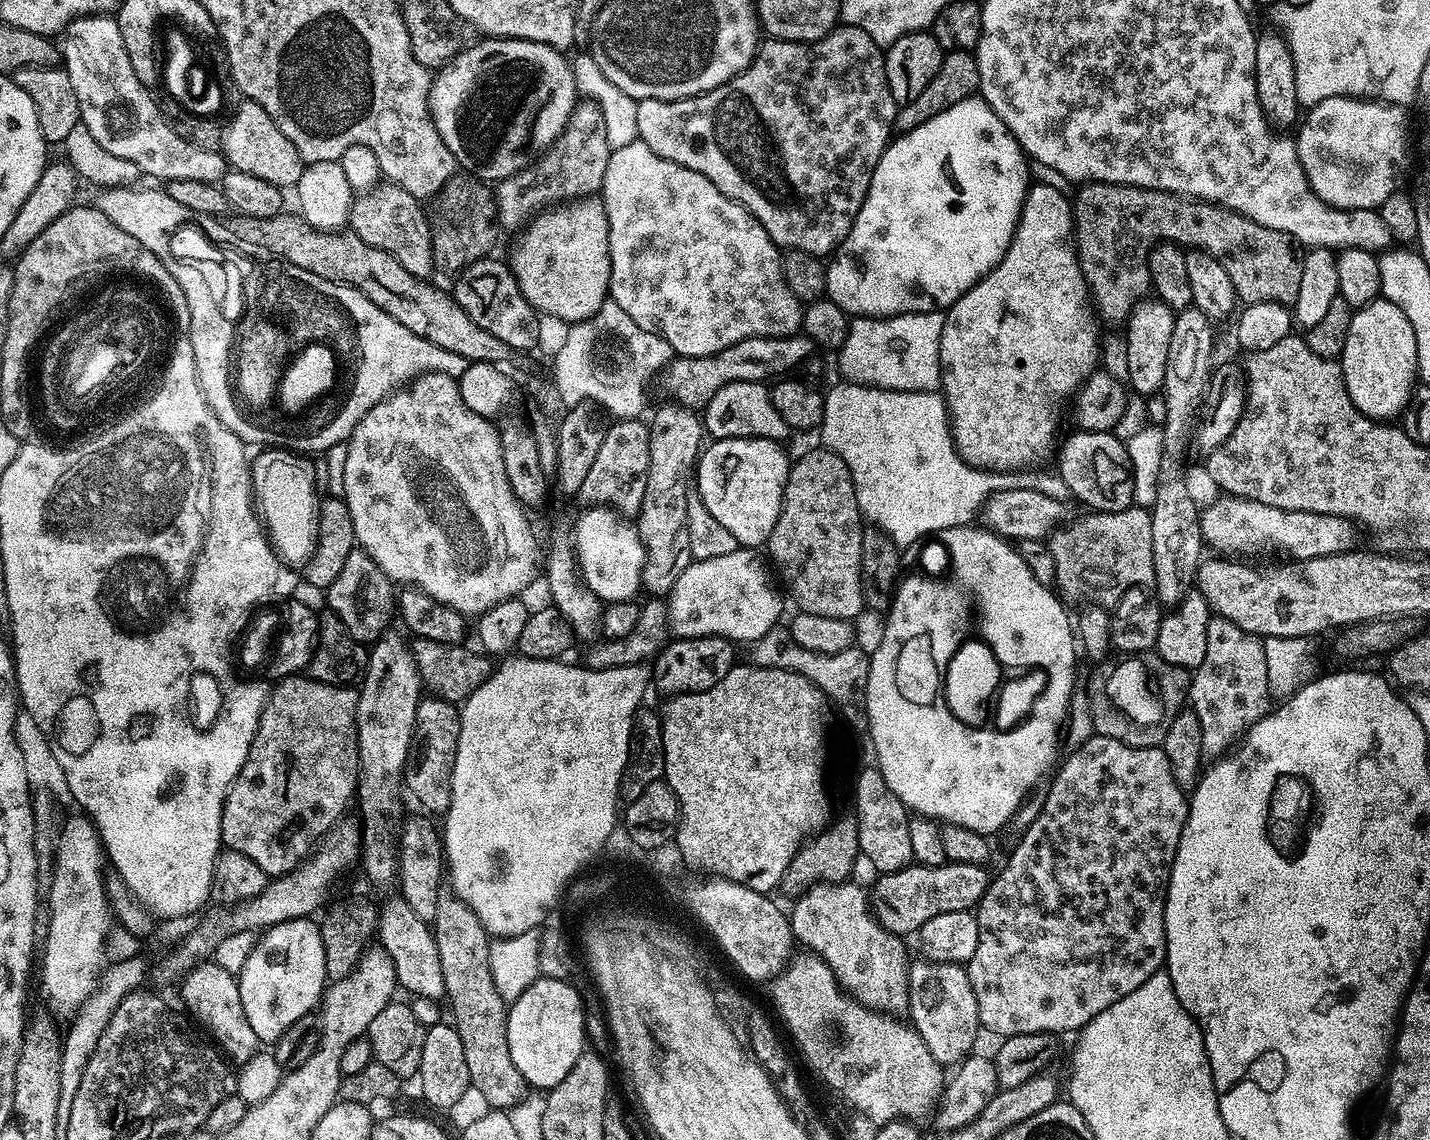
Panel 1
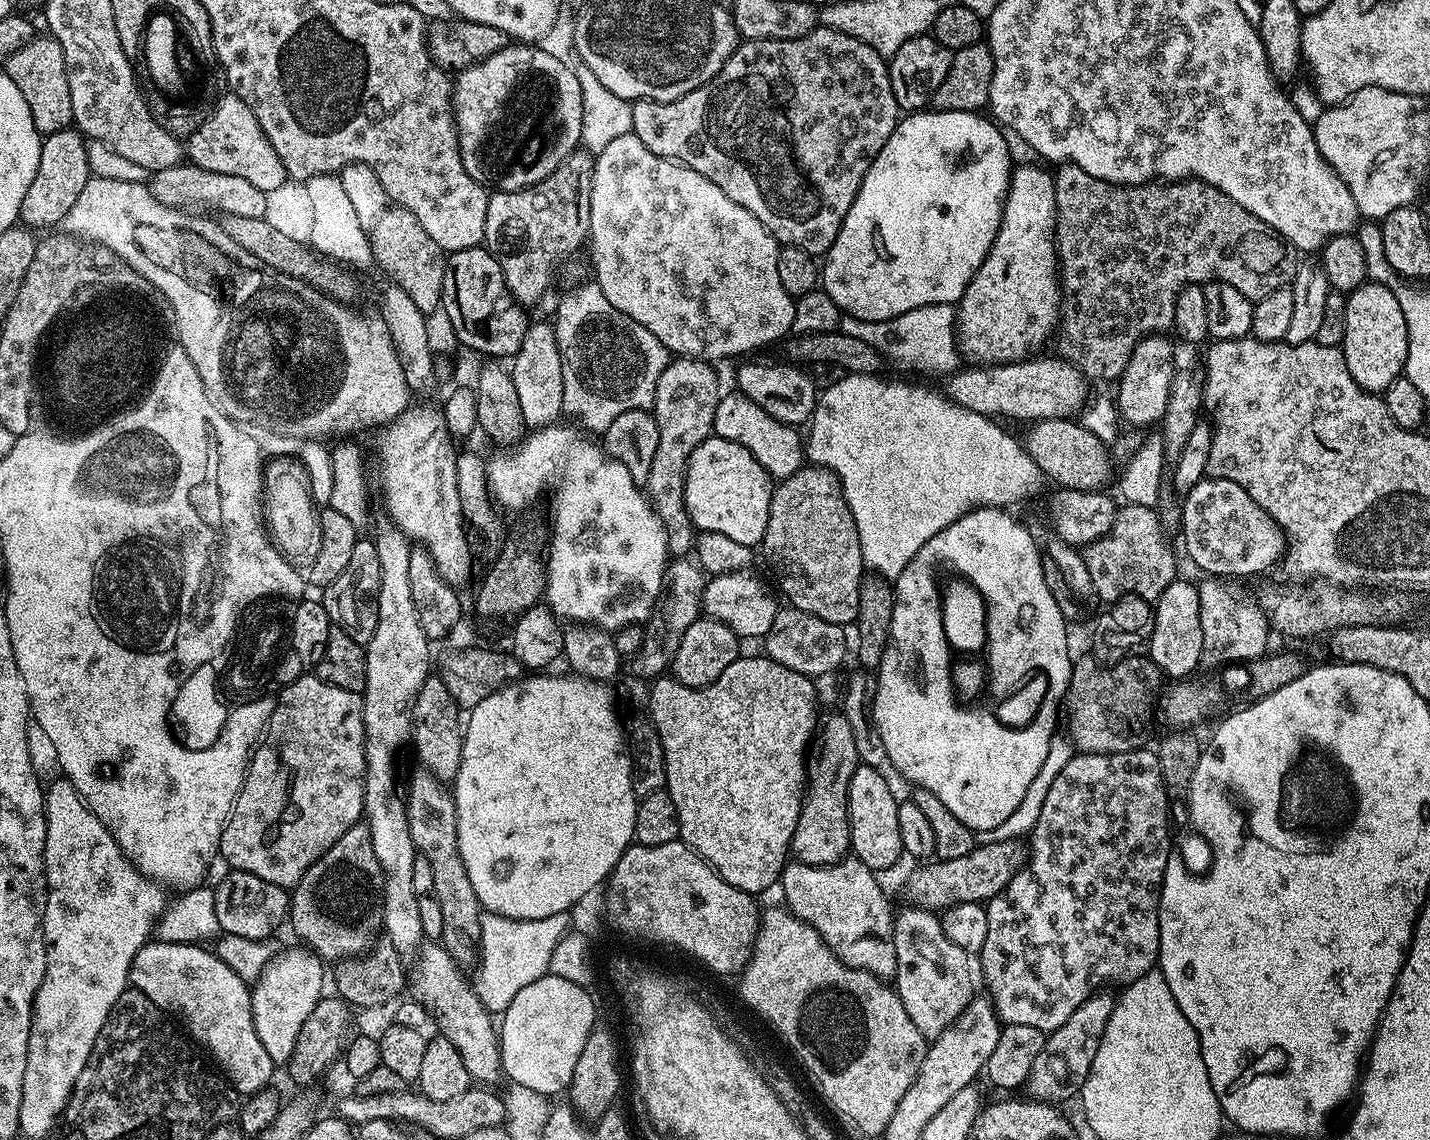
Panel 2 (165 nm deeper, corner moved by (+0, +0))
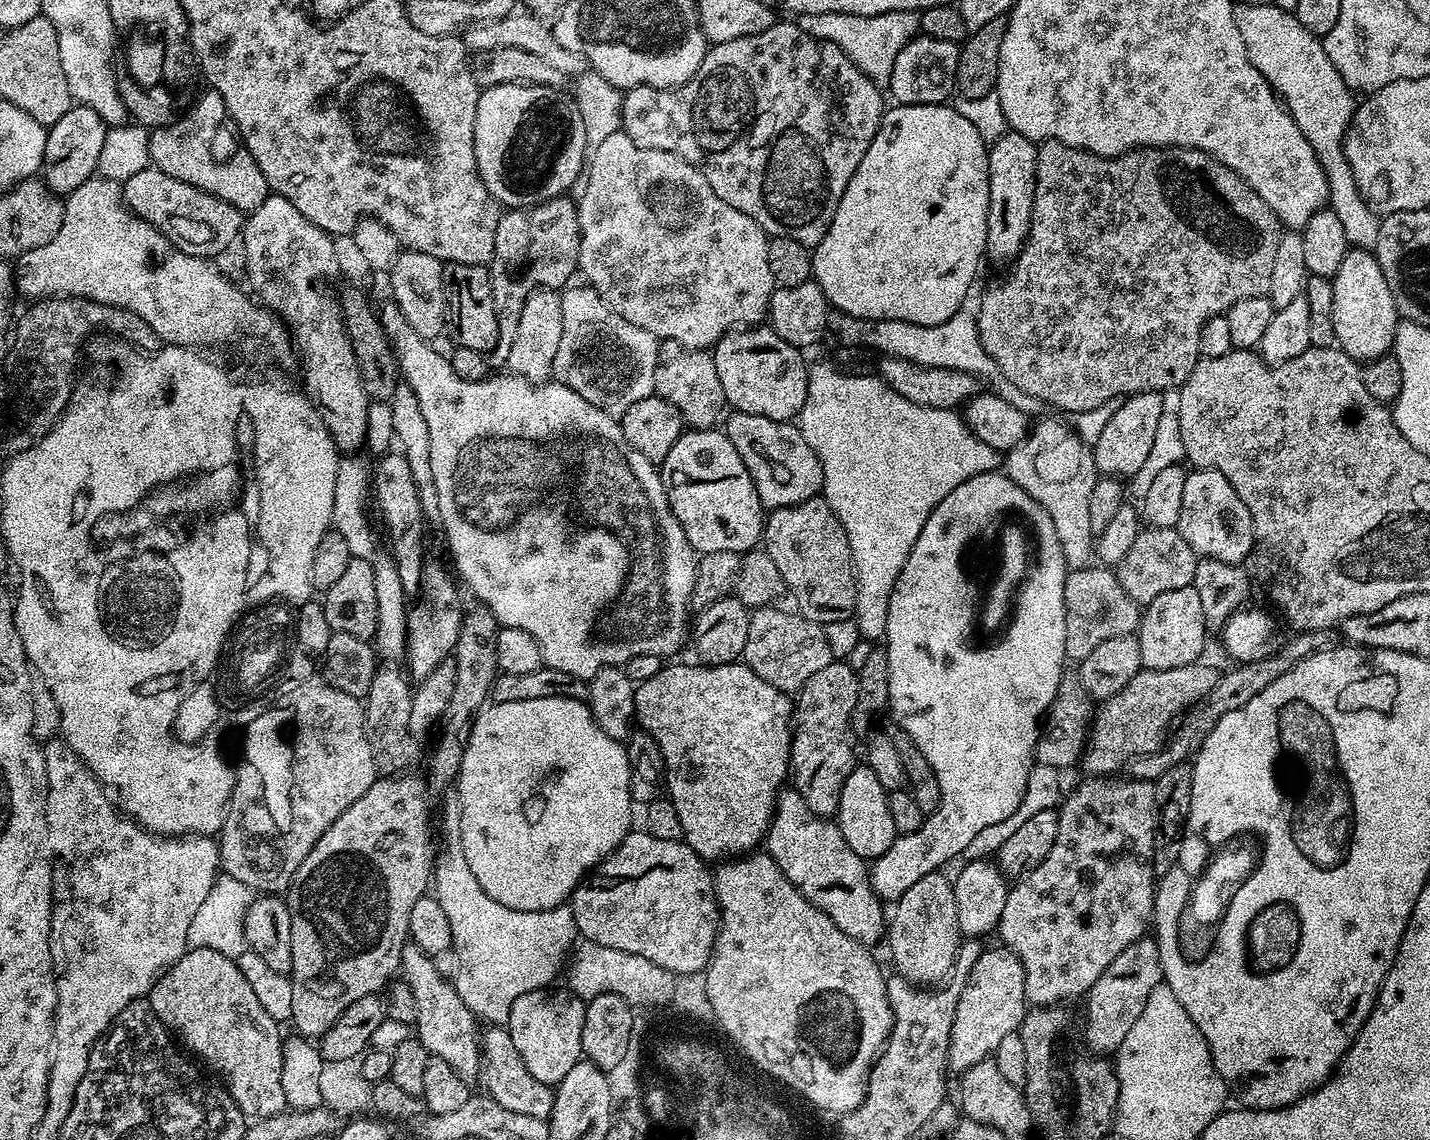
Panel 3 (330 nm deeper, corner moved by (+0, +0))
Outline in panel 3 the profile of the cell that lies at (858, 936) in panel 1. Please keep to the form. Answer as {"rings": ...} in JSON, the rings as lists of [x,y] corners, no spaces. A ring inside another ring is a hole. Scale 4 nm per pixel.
{"rings":[[[785,787],[776,801],[776,811],[768,825],[766,851],[790,883],[813,906],[822,909],[838,930],[865,946],[872,946],[885,935],[885,905],[872,888],[869,865],[846,846],[840,827],[831,819],[814,814],[795,787]]]}

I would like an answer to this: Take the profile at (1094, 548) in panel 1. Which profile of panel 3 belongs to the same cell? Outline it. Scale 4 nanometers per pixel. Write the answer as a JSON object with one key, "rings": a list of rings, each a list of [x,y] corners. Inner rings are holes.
{"rings":[[[1145,527],[1134,538],[1134,546],[1130,546],[1126,558],[1115,569],[1115,579],[1130,594],[1135,604],[1146,606],[1158,594],[1166,594],[1166,590],[1182,590],[1191,585],[1198,557],[1196,551],[1180,536],[1176,528]]]}

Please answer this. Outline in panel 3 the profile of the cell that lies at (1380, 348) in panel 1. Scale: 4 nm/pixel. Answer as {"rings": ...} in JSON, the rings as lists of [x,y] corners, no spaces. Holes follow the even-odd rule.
{"rings":[[[1349,247],[1342,266],[1331,277],[1334,290],[1334,334],[1337,345],[1357,362],[1376,360],[1393,351],[1396,343],[1398,313],[1390,286],[1367,248]]]}

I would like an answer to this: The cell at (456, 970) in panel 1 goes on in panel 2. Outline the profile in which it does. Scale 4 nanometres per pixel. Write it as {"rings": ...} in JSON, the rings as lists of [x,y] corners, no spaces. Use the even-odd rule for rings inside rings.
{"rings":[[[419,770],[408,780],[406,803],[408,805],[408,825],[410,838],[417,853],[430,862],[432,895],[436,897],[442,910],[442,934],[440,940],[445,948],[457,958],[463,958],[468,951],[480,943],[480,917],[482,909],[470,886],[470,874],[466,874],[466,862],[458,850],[458,818],[456,798],[445,781],[433,772]]]}

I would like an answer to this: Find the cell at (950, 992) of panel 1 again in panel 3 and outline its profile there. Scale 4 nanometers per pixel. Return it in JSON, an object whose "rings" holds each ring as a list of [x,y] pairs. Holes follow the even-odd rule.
{"rings":[[[941,871],[931,872],[904,891],[893,908],[894,914],[891,913],[886,928],[886,941],[896,963],[895,971],[917,986],[936,986],[947,981],[962,943],[953,883]]]}

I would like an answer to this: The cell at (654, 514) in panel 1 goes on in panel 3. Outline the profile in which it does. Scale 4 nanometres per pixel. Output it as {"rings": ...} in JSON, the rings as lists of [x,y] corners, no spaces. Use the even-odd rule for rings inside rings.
{"rings":[[[673,340],[660,341],[658,366],[654,370],[654,386],[655,395],[678,406],[685,425],[692,430],[715,429],[721,419],[720,411],[726,408],[722,382],[718,378],[718,370],[714,367],[714,358],[711,351],[703,348],[687,348]]]}

